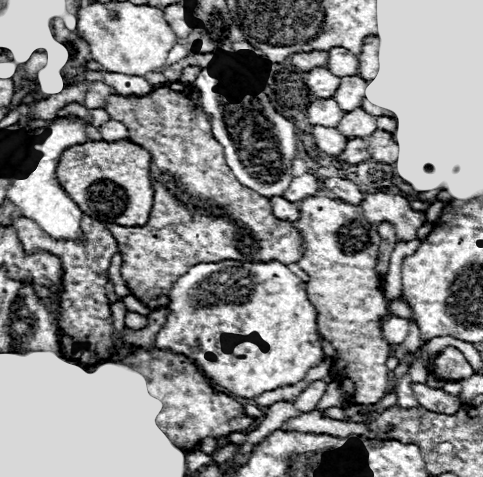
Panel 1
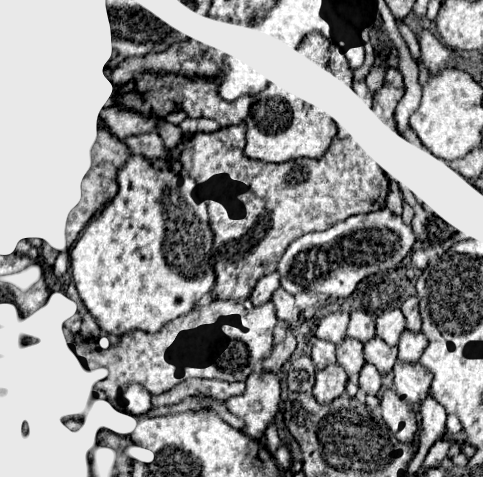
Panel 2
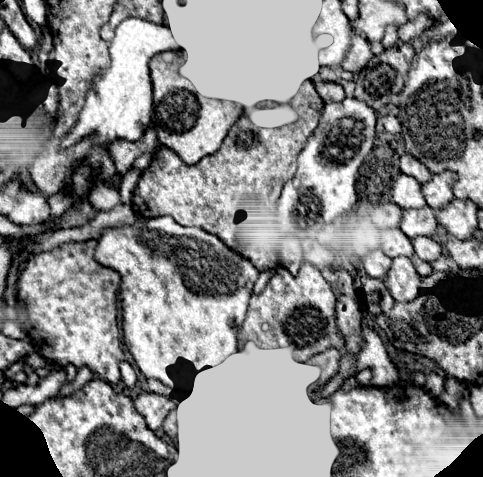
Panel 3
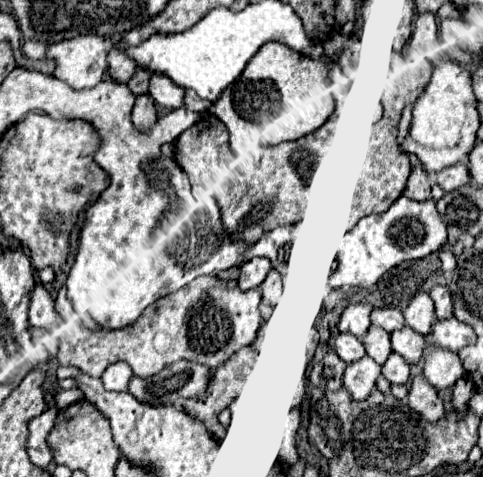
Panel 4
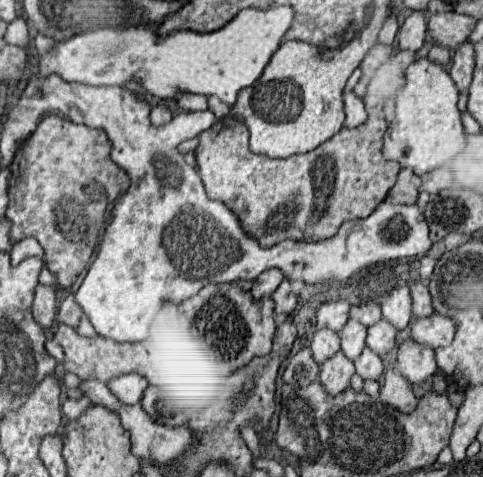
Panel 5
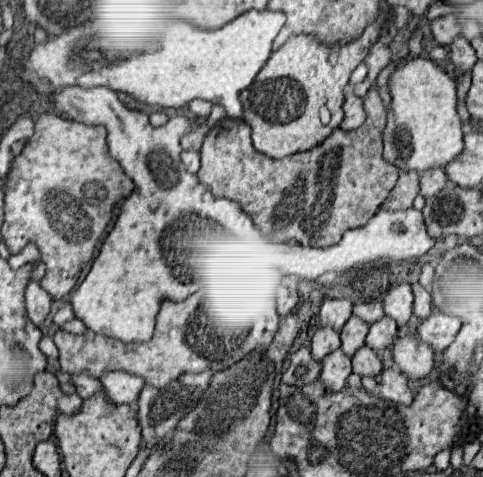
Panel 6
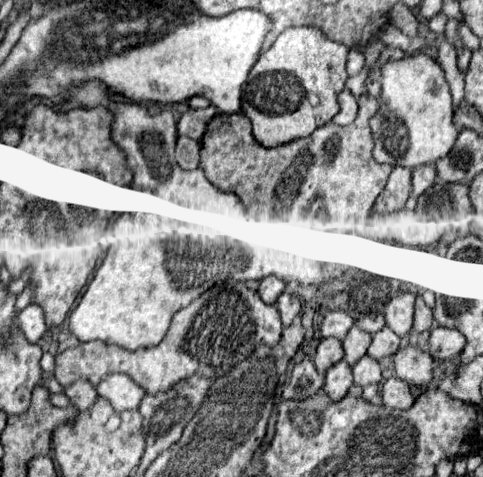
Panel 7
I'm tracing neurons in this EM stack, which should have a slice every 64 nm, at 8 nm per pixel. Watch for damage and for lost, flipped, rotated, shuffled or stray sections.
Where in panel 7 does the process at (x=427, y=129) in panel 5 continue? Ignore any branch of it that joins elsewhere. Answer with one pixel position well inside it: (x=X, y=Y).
(x=416, y=126)

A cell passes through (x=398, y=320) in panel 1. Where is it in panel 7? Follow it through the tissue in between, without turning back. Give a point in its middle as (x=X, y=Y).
(x=122, y=394)

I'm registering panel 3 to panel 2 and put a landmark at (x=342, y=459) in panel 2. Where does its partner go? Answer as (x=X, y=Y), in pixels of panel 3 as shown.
(x=464, y=328)

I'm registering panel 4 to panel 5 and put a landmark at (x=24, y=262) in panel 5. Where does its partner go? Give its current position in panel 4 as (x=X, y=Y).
(x=10, y=263)

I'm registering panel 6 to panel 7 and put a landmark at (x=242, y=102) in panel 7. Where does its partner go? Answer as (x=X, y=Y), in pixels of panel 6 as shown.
(x=246, y=110)

